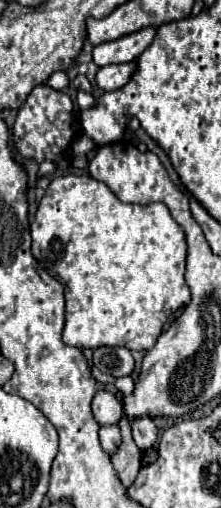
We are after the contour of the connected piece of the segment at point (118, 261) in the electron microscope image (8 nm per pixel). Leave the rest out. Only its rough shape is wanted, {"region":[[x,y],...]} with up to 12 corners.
{"region":[[55,175],[33,257],[63,343],[147,351],[191,301],[163,203]]}

